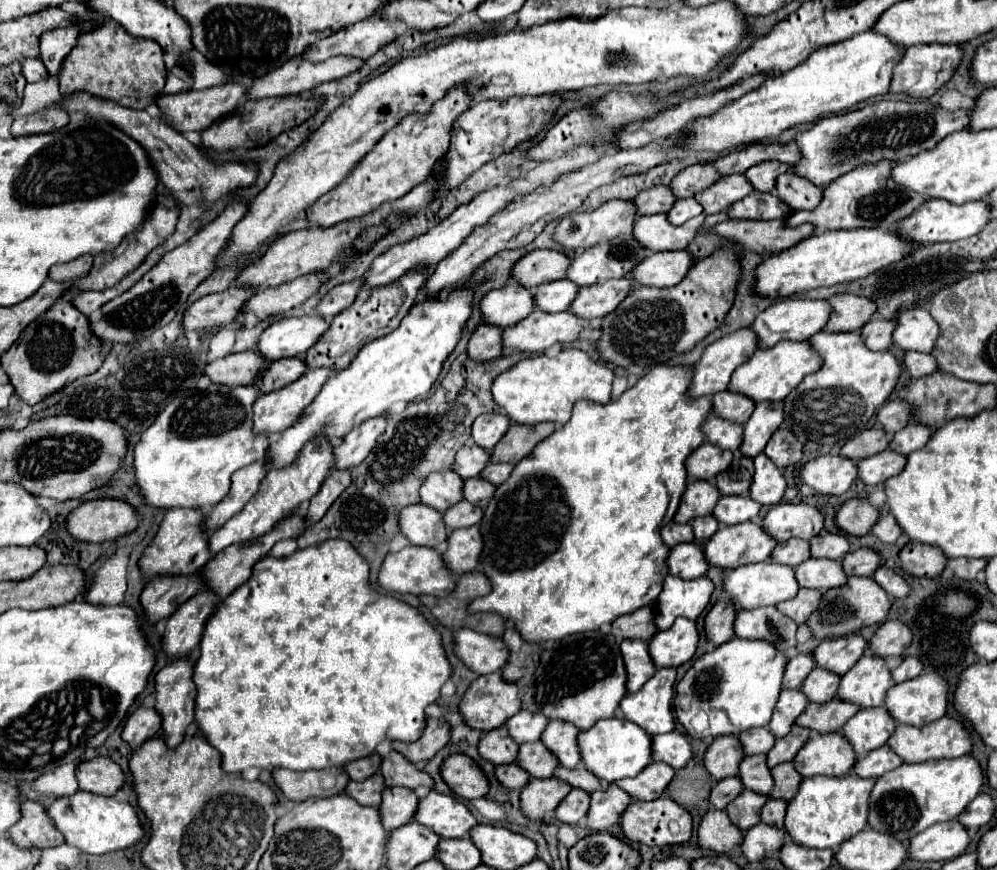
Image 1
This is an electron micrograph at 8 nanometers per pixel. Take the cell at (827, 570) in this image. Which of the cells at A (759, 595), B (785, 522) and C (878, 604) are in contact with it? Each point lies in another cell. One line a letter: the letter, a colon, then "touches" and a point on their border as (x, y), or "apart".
A: touches (796, 579)
B: apart
C: touches (839, 586)

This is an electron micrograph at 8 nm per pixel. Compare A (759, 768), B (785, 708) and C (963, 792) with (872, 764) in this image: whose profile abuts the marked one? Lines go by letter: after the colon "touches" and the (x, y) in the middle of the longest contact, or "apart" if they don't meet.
A: apart
B: apart
C: touches (890, 769)

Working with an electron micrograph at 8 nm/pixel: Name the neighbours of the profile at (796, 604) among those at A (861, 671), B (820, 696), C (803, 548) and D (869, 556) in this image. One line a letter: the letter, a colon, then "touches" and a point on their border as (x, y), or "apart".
A: apart
B: apart
C: apart
D: apart

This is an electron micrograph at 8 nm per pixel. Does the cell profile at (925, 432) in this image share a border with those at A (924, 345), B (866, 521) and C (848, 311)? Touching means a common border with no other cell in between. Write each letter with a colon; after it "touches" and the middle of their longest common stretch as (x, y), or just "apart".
A: apart
B: apart
C: apart

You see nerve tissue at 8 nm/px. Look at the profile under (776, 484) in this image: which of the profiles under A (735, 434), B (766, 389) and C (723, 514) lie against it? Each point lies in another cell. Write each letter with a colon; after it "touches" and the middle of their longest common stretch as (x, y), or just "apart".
A: apart
B: apart
C: touches (754, 499)

